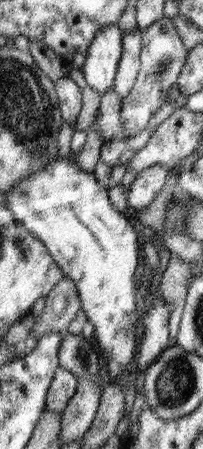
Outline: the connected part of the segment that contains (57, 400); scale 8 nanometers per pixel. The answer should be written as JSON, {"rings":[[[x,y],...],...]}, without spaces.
{"rings":[[[59,366],[54,373],[46,395],[46,409],[62,412],[69,400],[75,395],[76,387],[80,381],[68,369]]]}

